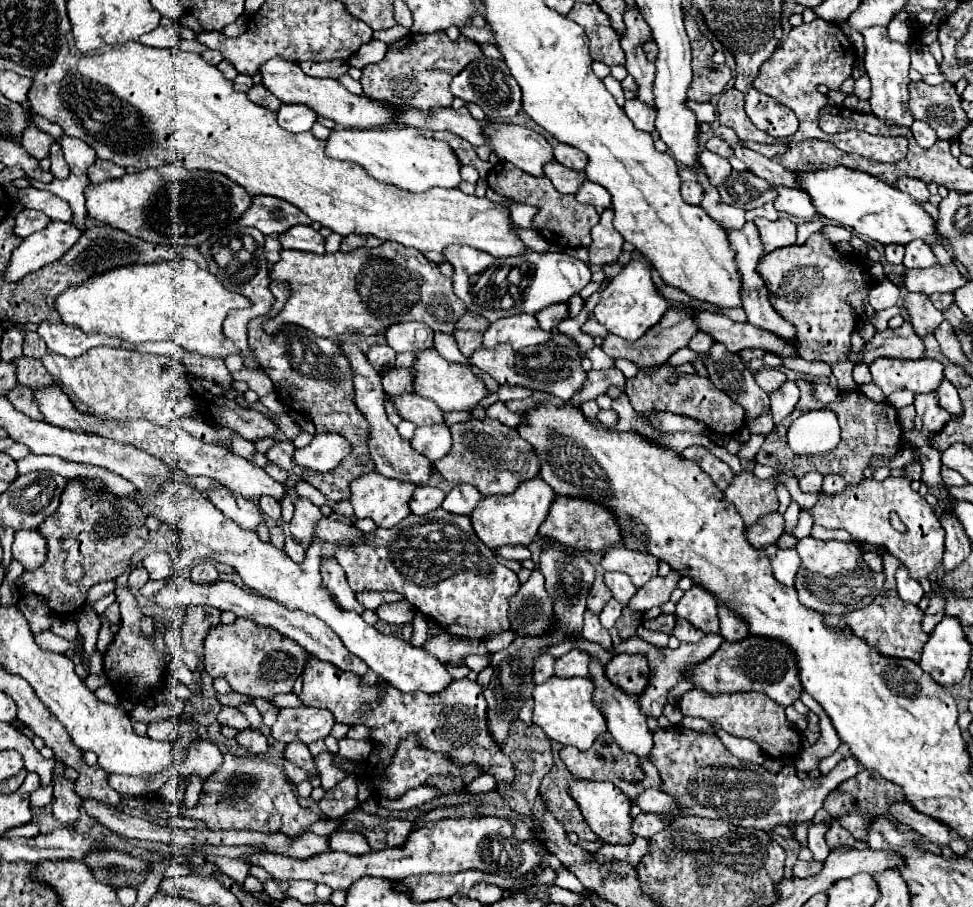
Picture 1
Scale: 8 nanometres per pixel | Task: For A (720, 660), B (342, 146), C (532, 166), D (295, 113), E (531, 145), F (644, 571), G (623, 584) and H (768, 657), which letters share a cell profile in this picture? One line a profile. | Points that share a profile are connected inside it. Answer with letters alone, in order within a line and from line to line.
A H
B
C E
D
F
G

